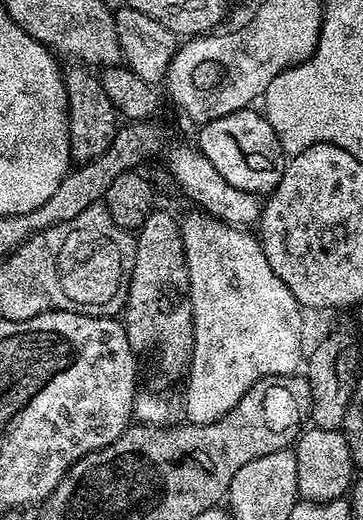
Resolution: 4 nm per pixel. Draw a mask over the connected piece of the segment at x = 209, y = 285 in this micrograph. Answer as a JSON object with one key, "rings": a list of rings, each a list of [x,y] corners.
{"rings":[[[211,215],[199,216],[183,218],[180,221],[180,234],[182,235],[182,243],[186,251],[186,267],[188,268],[188,298],[192,304],[192,326],[194,327],[192,363],[189,365],[186,374],[188,386],[184,389],[184,409],[182,405],[182,413],[188,416],[185,418],[191,424],[209,425],[218,419],[222,419],[222,415],[229,413],[234,407],[234,403],[238,403],[238,399],[242,399],[242,395],[246,395],[246,391],[250,391],[250,387],[254,387],[254,383],[258,383],[264,377],[287,377],[295,374],[299,370],[296,369],[299,365],[301,368],[302,353],[300,357],[300,336],[304,333],[303,315],[305,316],[305,314],[302,312],[302,307],[294,299],[292,292],[286,287],[286,283],[282,283],[282,279],[278,279],[278,275],[274,275],[274,271],[266,259],[264,249],[260,246],[255,232],[238,225],[228,225],[225,221],[219,221],[217,217]]]}

